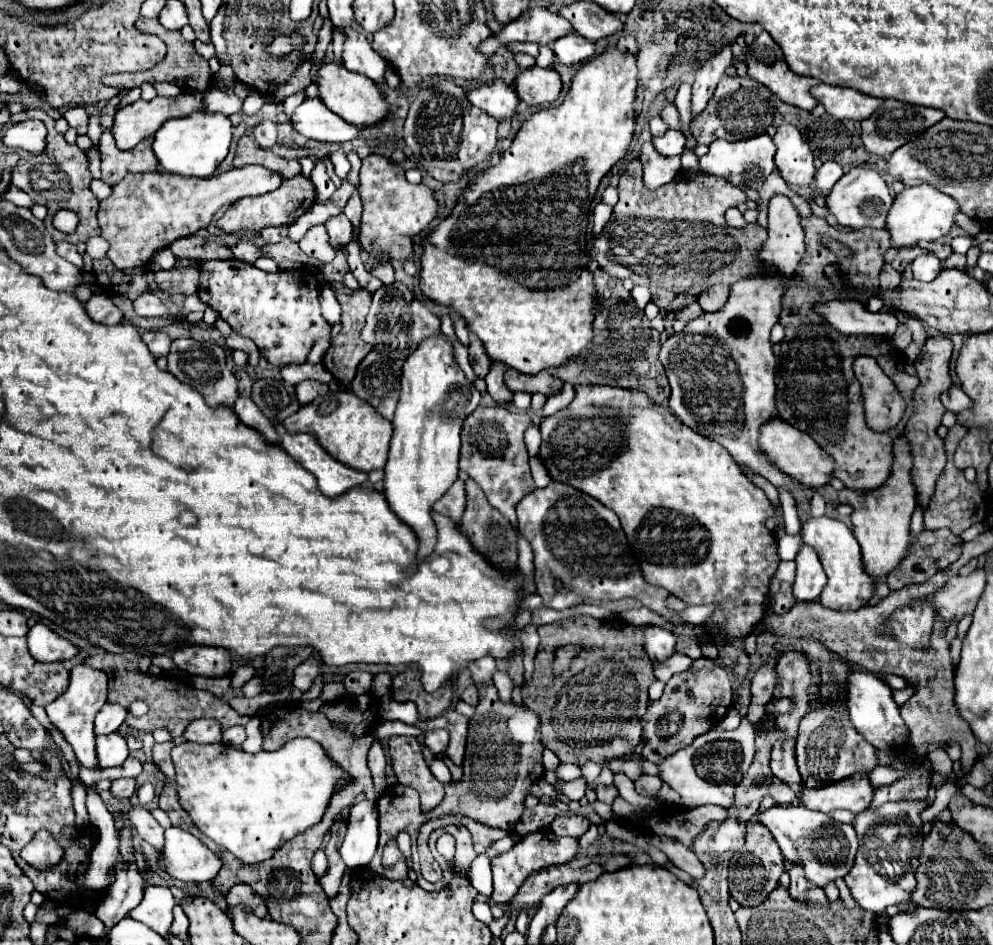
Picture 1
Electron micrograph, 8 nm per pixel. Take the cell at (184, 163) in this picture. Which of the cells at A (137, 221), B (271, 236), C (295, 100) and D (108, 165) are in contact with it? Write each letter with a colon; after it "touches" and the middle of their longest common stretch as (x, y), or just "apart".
A: touches (184, 175)
B: apart
C: apart
D: touches (154, 153)

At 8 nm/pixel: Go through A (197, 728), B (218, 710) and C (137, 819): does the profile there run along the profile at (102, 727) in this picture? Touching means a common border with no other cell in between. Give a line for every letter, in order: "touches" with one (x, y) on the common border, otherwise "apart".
A: apart
B: touches (117, 703)
C: apart

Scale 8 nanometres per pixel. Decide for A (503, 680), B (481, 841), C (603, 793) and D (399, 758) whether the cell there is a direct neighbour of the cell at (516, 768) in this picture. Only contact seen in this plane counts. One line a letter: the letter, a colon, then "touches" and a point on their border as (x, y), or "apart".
A: touches (498, 693)
B: touches (493, 827)
C: apart
D: touches (441, 800)

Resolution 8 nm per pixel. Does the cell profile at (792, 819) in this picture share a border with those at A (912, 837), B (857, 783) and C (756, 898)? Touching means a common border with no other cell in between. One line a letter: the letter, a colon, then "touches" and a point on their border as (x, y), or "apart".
A: touches (857, 848)
B: touches (812, 809)
C: touches (771, 835)

